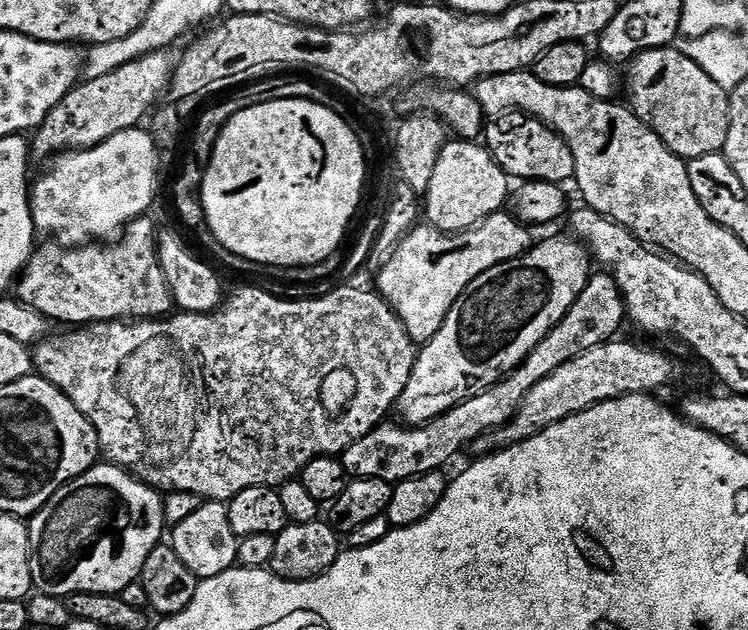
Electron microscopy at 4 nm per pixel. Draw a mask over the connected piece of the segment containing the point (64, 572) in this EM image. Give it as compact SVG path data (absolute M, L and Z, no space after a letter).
M107 462L74 478L54 493L27 521L30 538L30 574L32 586L45 596L67 598L76 592L110 592L118 594L126 586L137 583L146 558L166 536L164 501L157 489L143 484L122 468Z

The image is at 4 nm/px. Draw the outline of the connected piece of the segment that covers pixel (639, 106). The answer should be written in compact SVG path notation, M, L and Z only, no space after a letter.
M676 47L650 49L639 52L632 58L626 66L626 88L630 96L629 105L632 111L645 127L658 134L658 138L663 144L685 161L694 158L702 158L706 154L714 154L723 149L726 142L726 134L730 126L728 117L728 98L729 93L702 66L698 66L686 54L682 54Z

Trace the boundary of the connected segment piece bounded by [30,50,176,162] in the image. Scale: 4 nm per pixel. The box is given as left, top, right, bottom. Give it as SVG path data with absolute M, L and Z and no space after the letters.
M168 50L151 52L134 62L126 62L126 66L118 66L118 70L113 70L110 74L102 74L102 78L85 79L77 84L70 90L70 94L66 94L66 98L62 98L62 102L58 102L58 106L54 106L54 110L50 110L42 126L36 129L30 140L31 155L35 159L37 156L38 159L48 162L65 152L80 152L84 148L93 148L106 142L106 138L114 138L114 134L122 134L143 125L149 113L161 103L160 95L163 92L165 95L167 91L176 61L172 54Z

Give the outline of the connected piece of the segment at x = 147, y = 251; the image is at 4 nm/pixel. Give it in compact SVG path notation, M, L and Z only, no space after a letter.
M145 214L129 222L122 238L115 242L93 242L79 248L33 251L31 260L20 273L18 281L18 299L26 306L38 310L50 322L56 320L64 326L87 326L89 324L107 324L112 320L135 322L138 320L159 320L173 311L174 305L166 274L162 274L160 250L158 247L158 227Z

